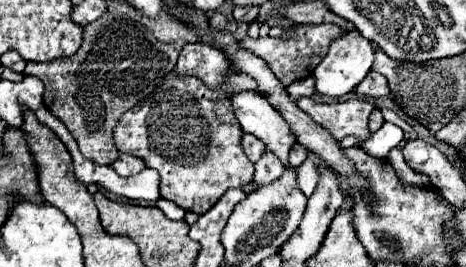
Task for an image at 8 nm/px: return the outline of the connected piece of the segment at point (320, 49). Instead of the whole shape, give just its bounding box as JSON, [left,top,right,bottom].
[241,24,341,86]

